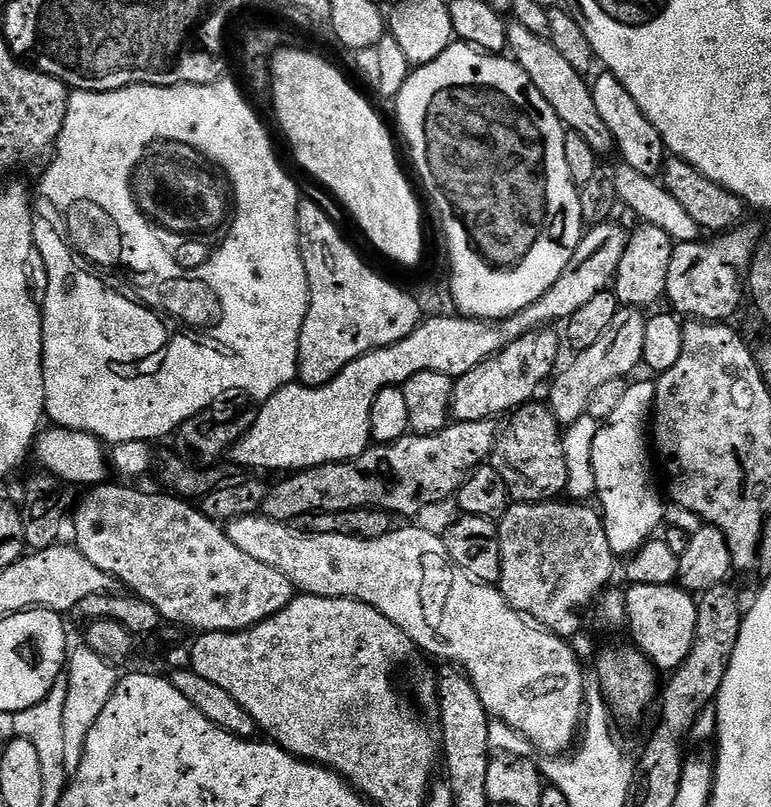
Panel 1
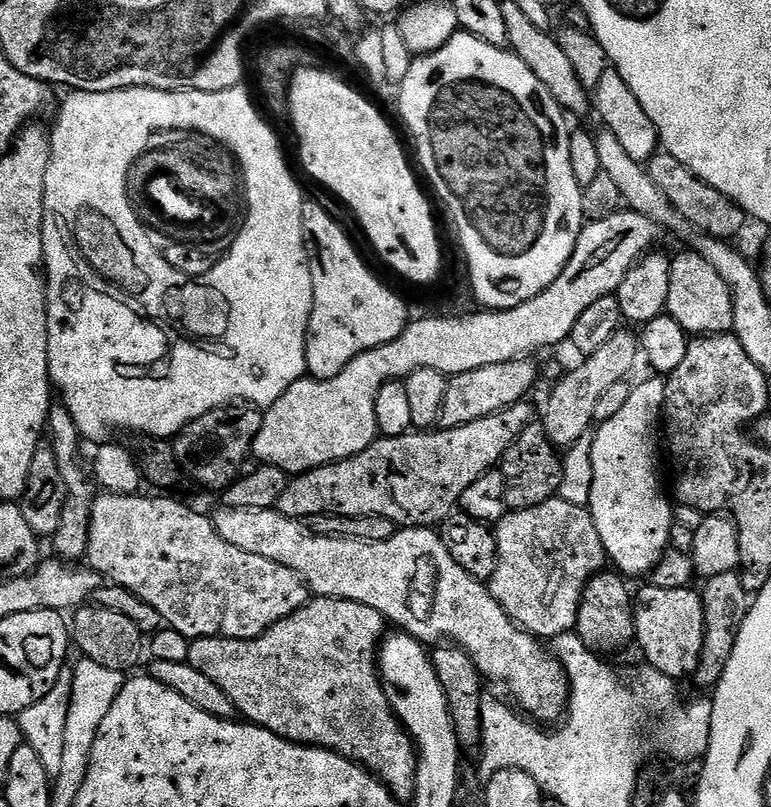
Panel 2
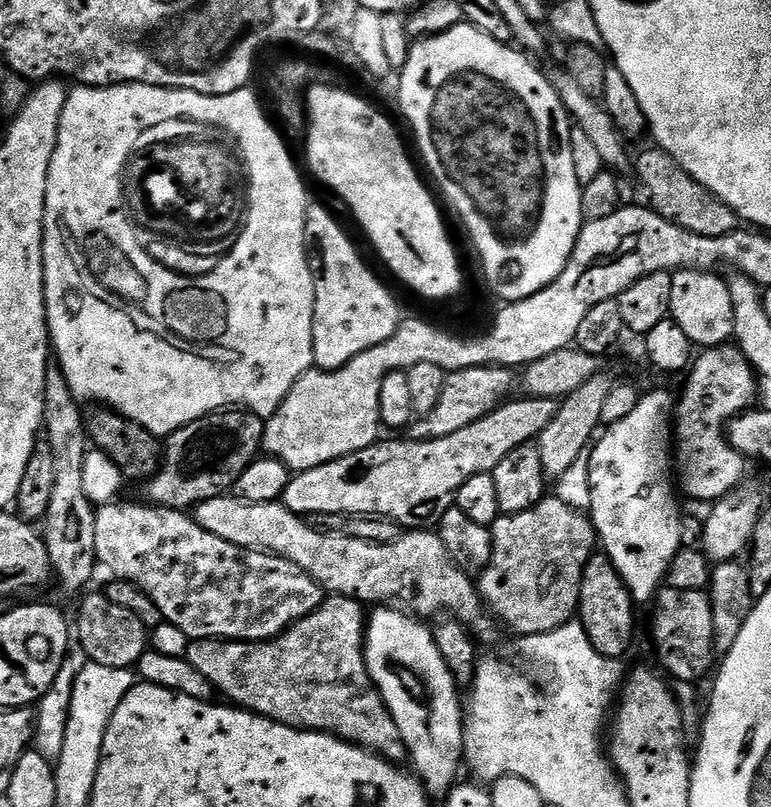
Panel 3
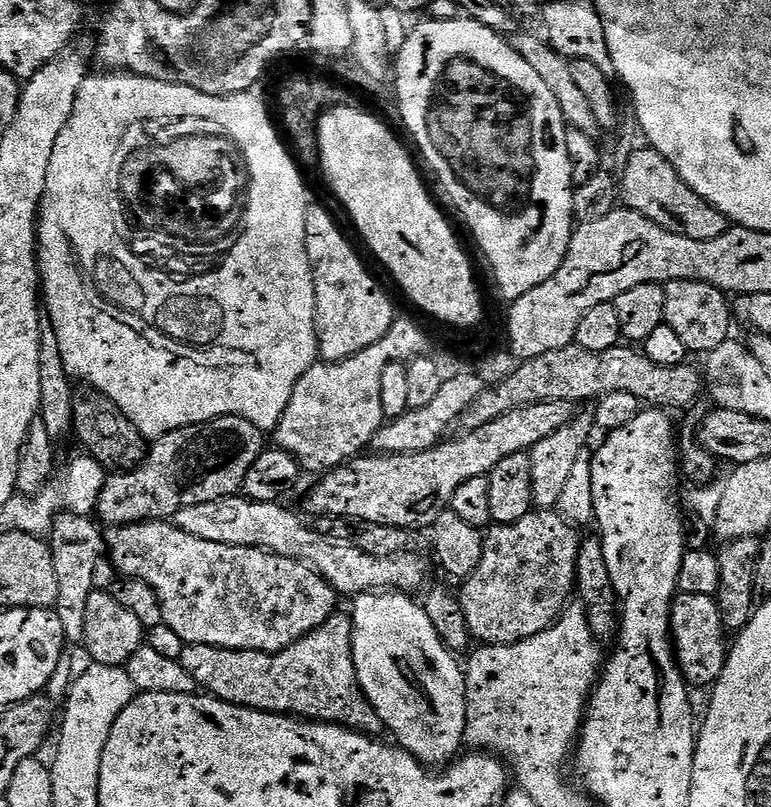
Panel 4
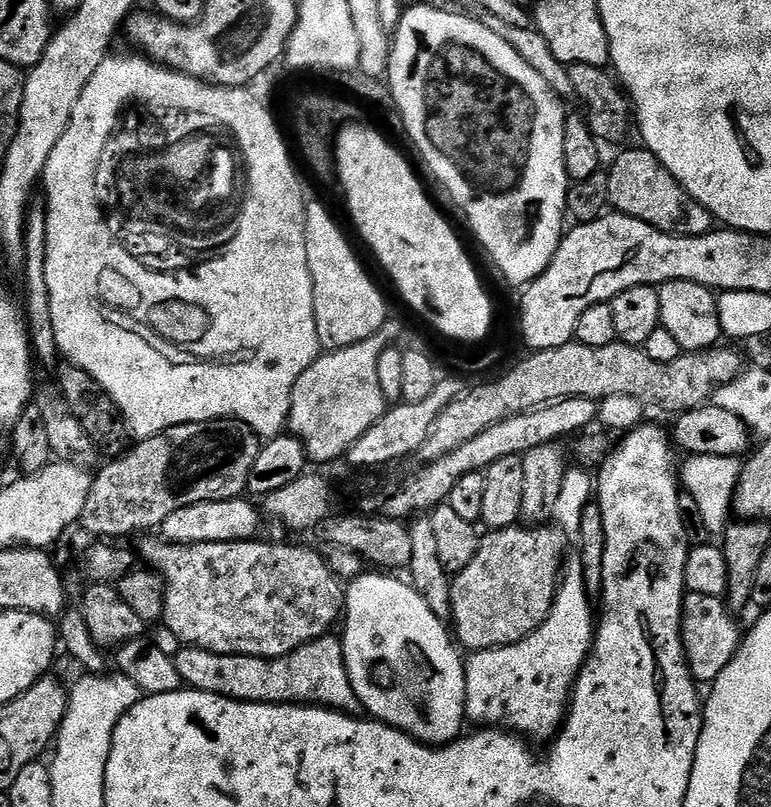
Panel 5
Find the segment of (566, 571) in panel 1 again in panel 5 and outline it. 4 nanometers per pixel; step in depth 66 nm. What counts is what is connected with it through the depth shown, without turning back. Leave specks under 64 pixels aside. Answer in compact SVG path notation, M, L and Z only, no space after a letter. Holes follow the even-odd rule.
M552 526L497 528L481 535L474 562L451 577L450 624L461 649L474 653L510 646L522 642L546 622L566 559L563 539Z

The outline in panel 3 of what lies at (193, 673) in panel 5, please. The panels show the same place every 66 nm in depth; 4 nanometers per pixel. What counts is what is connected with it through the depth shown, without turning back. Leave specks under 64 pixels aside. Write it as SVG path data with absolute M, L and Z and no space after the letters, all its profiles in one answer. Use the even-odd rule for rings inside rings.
M329 595L324 603L318 606L306 618L302 618L297 624L291 624L280 636L275 636L273 640L258 640L249 642L247 640L193 640L187 646L186 659L198 674L205 676L217 693L229 696L231 703L235 707L244 709L245 712L253 712L255 716L265 716L279 724L285 724L291 728L303 728L306 732L329 732L340 740L348 744L356 744L359 748L367 748L370 752L375 752L377 756L382 756L386 760L400 762L405 759L404 743L398 734L398 726L394 726L394 718L388 712L388 707L384 704L383 698L376 687L372 685L372 679L368 673L368 667L364 661L364 633L366 631L366 608L358 600L351 600L345 596Z

